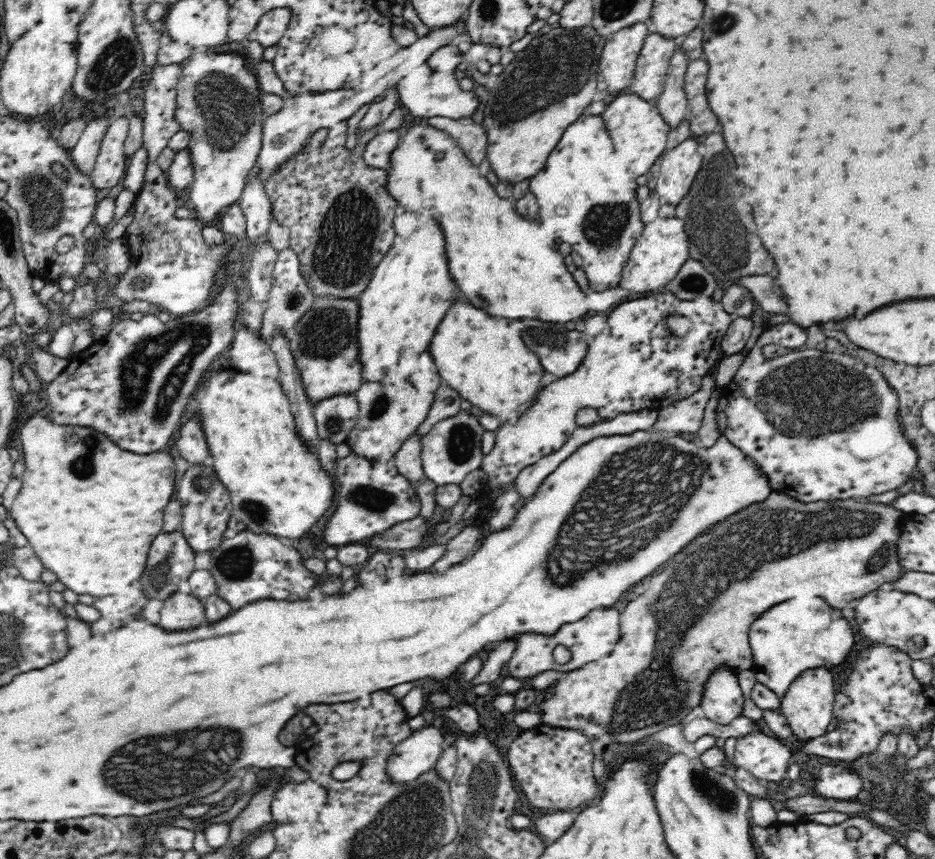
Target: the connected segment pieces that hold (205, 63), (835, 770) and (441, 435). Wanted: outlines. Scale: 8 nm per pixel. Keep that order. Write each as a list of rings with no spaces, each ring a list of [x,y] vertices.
[[[213,51],[194,52],[182,65],[176,86],[176,110],[174,119],[180,130],[190,133],[187,151],[190,154],[193,181],[190,198],[194,202],[194,218],[203,226],[214,224],[226,206],[234,204],[241,197],[254,170],[262,148],[263,120],[265,114],[261,105],[262,91],[257,84],[257,77],[246,66],[243,55],[236,53],[218,53]]]
[[[828,763],[820,768],[816,792],[827,799],[848,800],[855,797],[862,790],[859,773],[846,763]]]
[[[460,410],[458,414],[440,420],[421,438],[422,471],[436,486],[460,484],[469,472],[480,469],[485,455],[482,453],[481,445],[485,429],[480,425],[479,419],[475,410]]]

